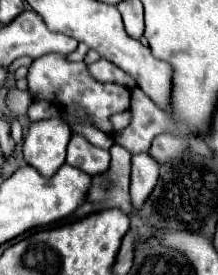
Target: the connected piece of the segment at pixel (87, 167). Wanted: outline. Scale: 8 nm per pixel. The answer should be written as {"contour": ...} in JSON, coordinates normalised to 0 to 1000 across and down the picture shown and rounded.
{"contour":[[[326,491],[307,527],[307,593],[399,636],[445,636],[500,607],[500,549],[417,527],[381,491]]]}

